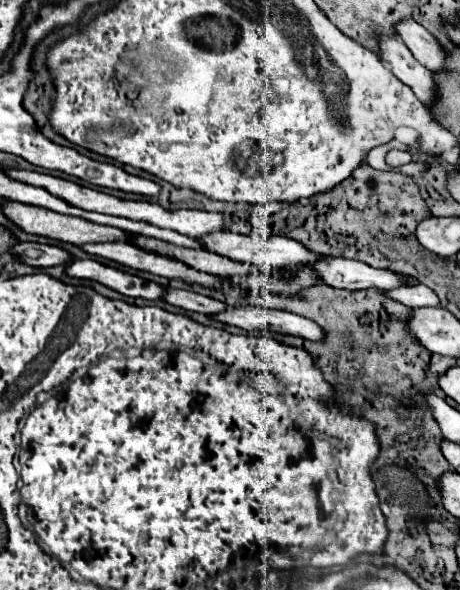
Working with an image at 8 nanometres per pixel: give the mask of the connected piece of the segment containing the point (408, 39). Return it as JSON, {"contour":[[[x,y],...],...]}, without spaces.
{"contour":[[[404,19],[398,21],[394,29],[418,63],[422,63],[430,71],[436,69],[436,65],[440,65],[438,41],[434,41],[432,33],[428,33],[422,25],[418,25],[414,19]]]}

